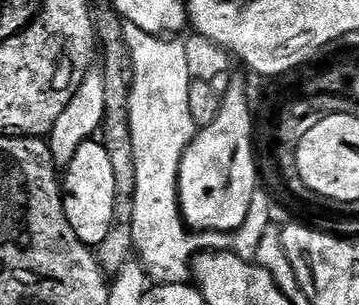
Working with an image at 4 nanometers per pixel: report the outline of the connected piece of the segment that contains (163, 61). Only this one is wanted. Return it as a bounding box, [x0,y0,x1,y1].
[124,25,198,285]

